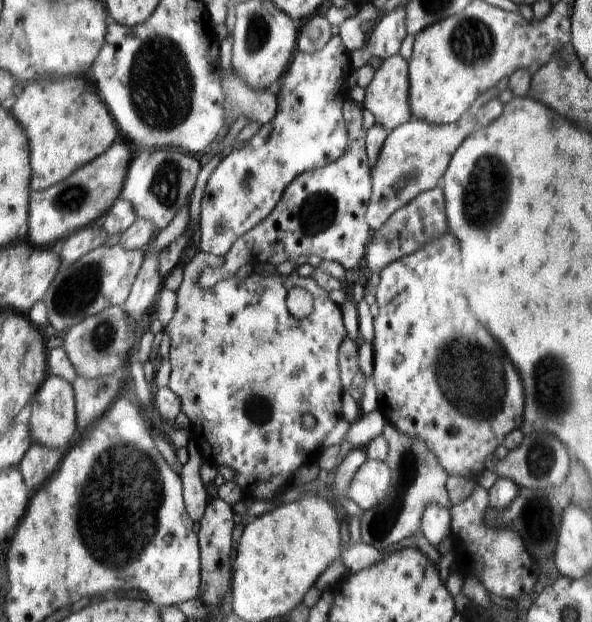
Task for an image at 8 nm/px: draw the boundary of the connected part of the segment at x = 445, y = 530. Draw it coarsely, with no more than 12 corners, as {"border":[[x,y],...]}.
{"border":[[426,504],[419,530],[434,548],[451,534],[451,514]]}

